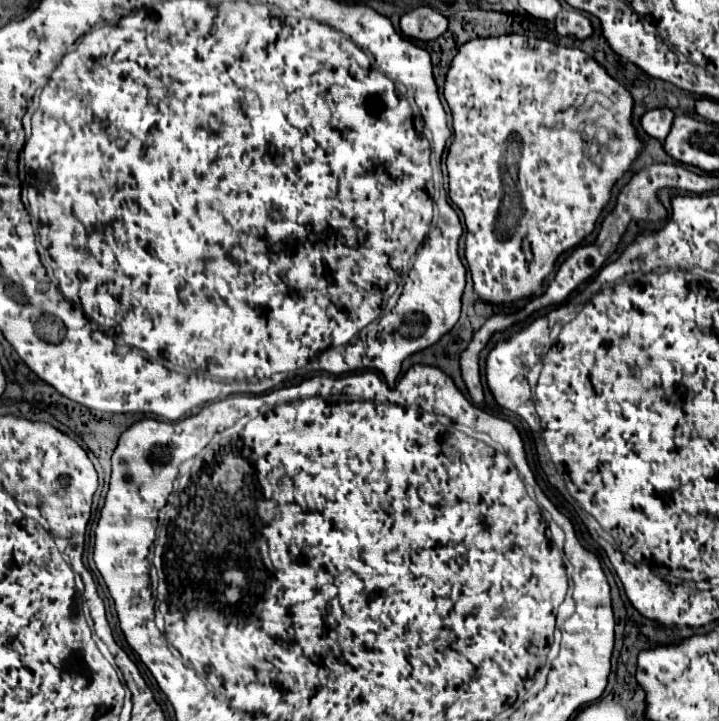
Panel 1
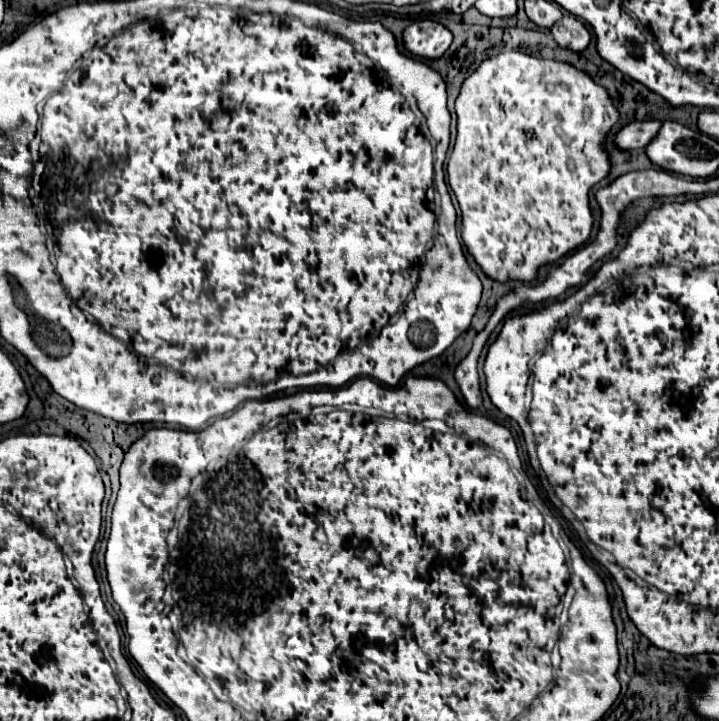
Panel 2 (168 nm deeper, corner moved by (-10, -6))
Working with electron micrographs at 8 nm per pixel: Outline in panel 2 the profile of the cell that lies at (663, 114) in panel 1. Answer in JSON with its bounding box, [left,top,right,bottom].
[614,122,660,150]

